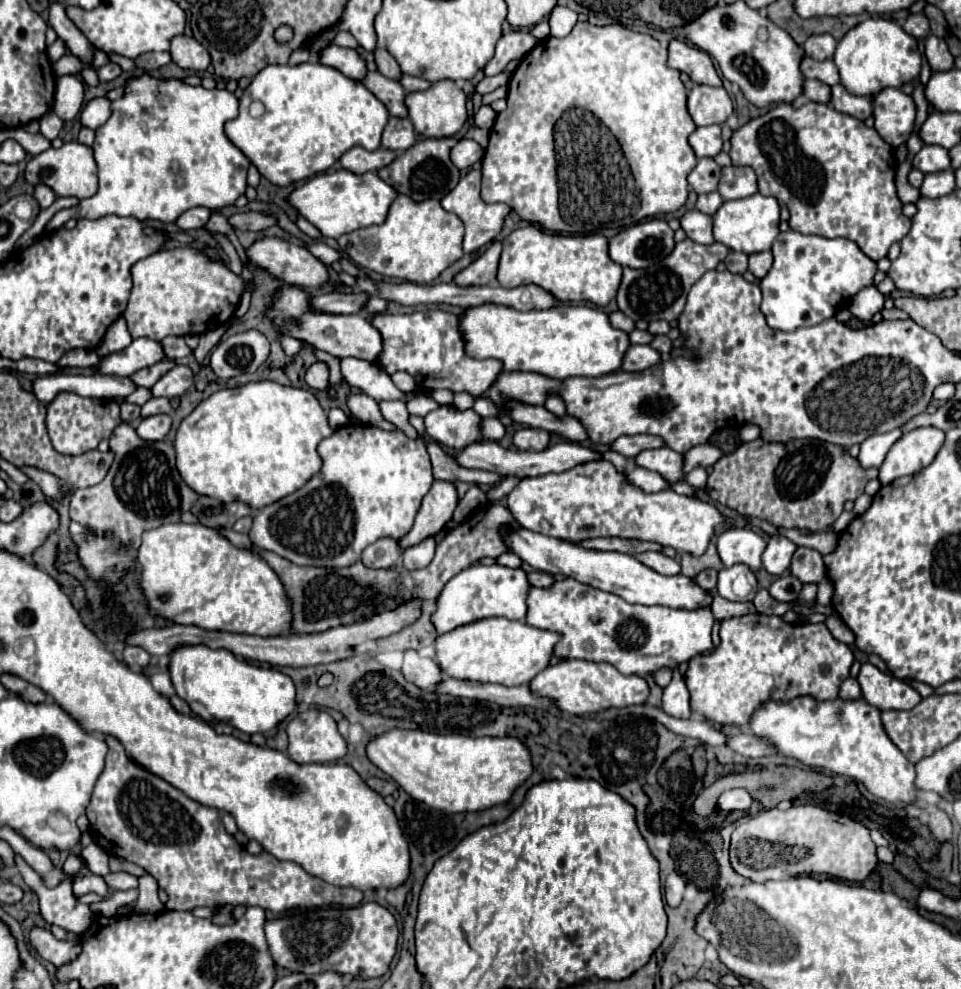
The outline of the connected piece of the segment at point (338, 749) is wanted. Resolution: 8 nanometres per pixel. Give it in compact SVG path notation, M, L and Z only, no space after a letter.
M309 708L287 724L289 758L299 764L335 762L347 754L347 742L329 712Z

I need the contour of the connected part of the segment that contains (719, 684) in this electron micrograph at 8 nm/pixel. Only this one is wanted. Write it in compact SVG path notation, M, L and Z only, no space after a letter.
M745 614L737 618L721 620L721 644L717 650L713 650L709 656L695 656L689 662L689 668L685 672L685 684L691 692L691 708L693 712L701 714L703 718L717 718L717 722L737 722L737 726L745 726L745 718L749 718L749 710L757 706L757 702L765 702L765 698L797 698L797 694L813 694L813 698L837 698L841 682L849 676L849 668L853 664L853 652L847 644L835 640L825 624L787 624L781 616L765 616L765 614Z

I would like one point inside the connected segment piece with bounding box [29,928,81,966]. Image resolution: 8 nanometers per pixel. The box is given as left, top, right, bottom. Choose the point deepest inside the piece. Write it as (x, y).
(57, 952)

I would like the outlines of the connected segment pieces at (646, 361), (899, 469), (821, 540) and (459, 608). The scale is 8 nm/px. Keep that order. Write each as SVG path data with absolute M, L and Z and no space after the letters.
M629 346L625 360L623 360L623 370L627 372L641 372L651 366L657 366L661 362L661 354L651 348L651 346Z
M915 428L905 432L903 438L891 446L883 466L879 468L879 482L887 486L901 476L915 474L929 466L941 450L943 440L945 434L937 428Z
M777 528L779 535L785 536L793 540L797 546L807 546L813 548L821 554L829 554L833 552L833 548L837 546L837 538L839 534L835 530L827 530L827 532L815 532L815 534L803 534L799 528L784 529Z
M473 564L459 574L455 574L443 588L437 608L433 612L433 624L439 634L447 634L459 626L493 618L493 616L505 616L509 620L525 620L527 616L527 594L529 594L529 580L527 572L523 568L507 568L499 564Z

